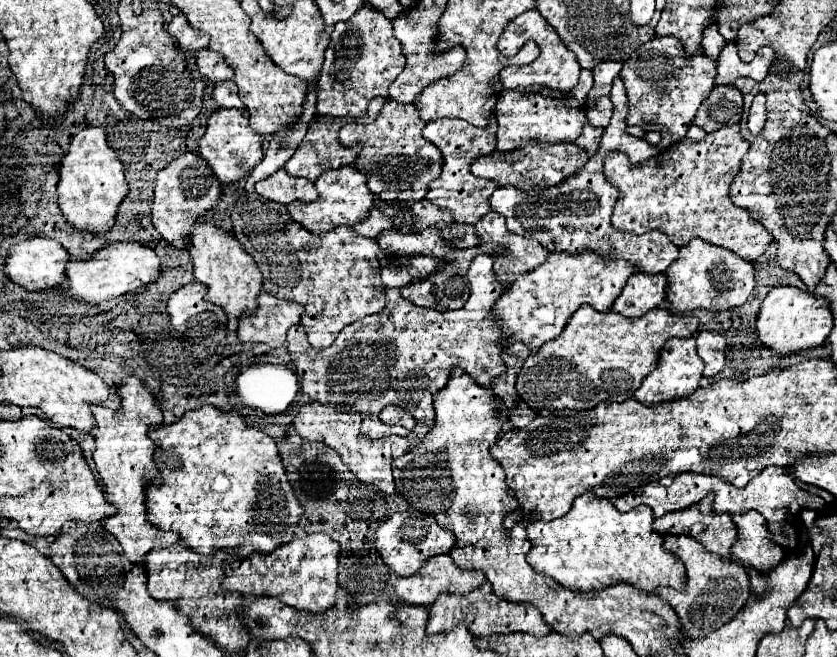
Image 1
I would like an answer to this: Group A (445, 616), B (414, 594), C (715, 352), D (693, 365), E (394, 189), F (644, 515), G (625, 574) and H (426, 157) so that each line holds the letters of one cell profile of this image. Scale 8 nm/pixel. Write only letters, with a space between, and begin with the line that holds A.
A
B
C
D
E H
F G

